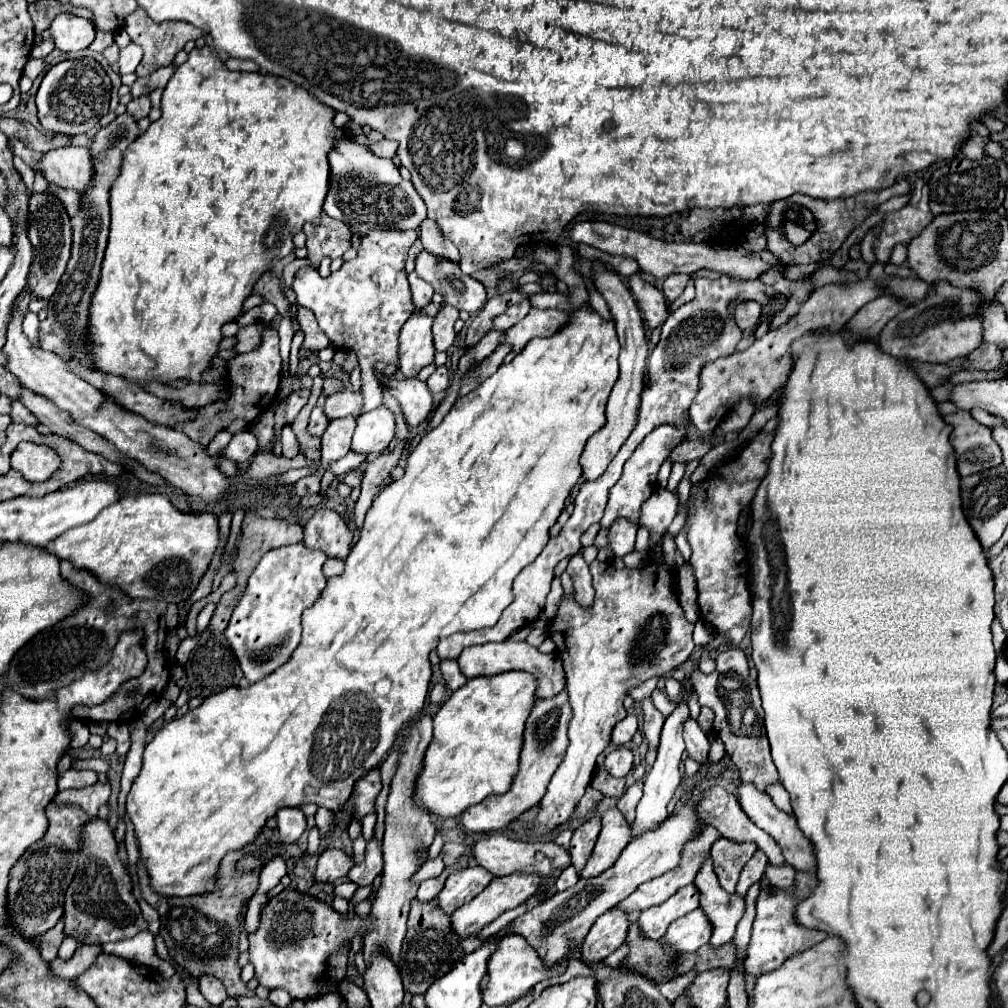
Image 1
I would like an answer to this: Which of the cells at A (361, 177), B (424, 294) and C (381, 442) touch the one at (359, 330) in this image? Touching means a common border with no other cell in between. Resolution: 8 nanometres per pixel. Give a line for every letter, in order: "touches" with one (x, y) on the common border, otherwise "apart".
A: touches (390, 229)
B: touches (411, 293)
C: touches (372, 409)

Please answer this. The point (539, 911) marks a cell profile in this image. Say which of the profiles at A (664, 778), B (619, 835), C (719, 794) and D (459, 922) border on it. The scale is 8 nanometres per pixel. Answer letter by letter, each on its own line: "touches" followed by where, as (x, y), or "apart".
A: touches (651, 829)
B: touches (611, 865)
C: touches (699, 815)
D: touches (468, 936)

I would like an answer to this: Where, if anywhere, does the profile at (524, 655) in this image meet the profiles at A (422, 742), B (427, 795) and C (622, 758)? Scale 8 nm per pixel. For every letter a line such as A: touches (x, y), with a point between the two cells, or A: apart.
A: apart
B: touches (510, 670)
C: apart

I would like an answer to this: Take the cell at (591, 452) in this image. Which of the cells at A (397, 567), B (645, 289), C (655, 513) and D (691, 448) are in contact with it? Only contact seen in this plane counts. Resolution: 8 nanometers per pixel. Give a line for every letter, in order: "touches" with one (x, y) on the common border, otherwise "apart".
A: touches (608, 396)
B: touches (637, 306)
C: apart
D: apart

